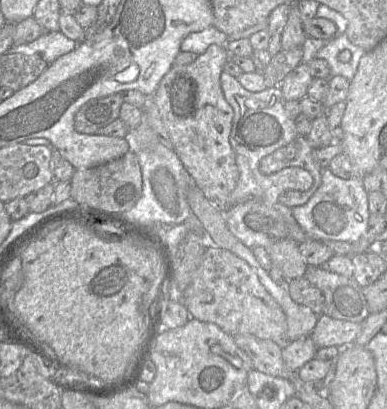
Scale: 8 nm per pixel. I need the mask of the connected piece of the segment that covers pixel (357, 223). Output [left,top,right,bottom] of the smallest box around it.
[275,168,370,241]

